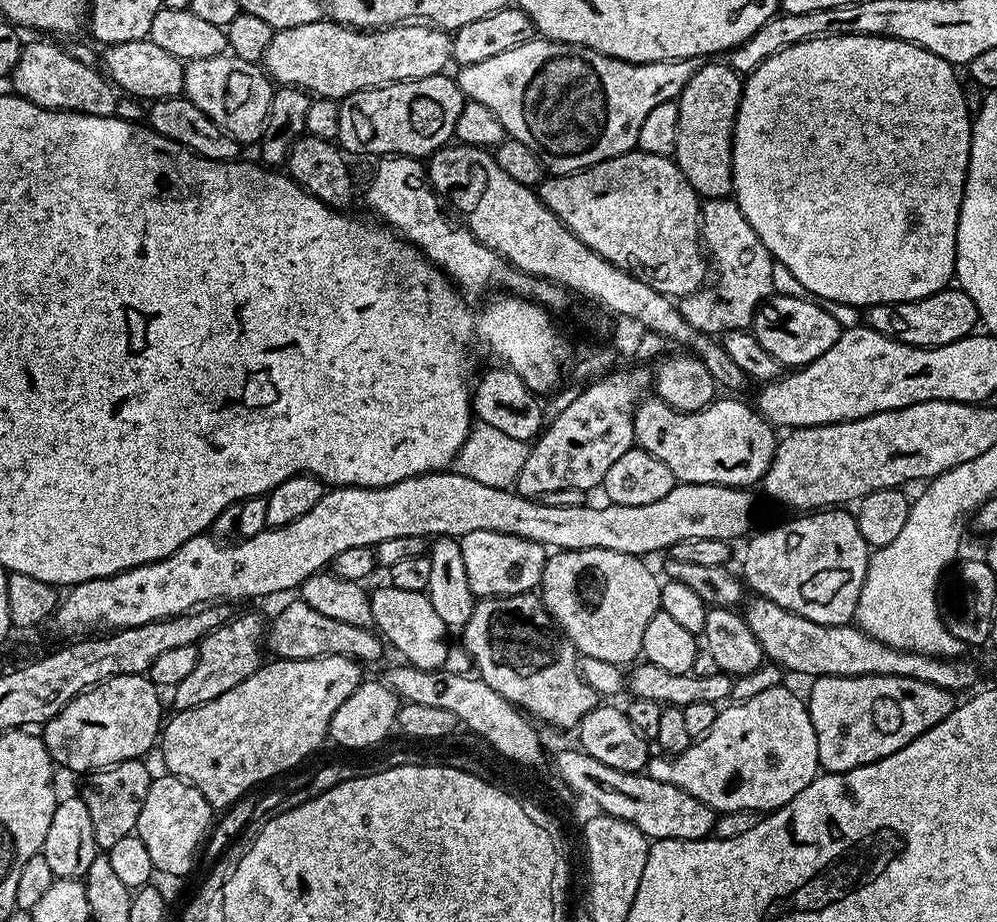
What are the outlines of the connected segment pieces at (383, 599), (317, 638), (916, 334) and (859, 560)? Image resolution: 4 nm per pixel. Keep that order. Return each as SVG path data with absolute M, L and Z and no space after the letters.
M391 586L371 593L372 623L375 631L389 645L401 652L403 659L415 668L444 668L448 660L448 634L443 619L431 606L427 595L414 590L398 590Z
M293 598L266 628L266 648L277 660L309 660L319 656L345 656L367 666L383 654L386 644L372 628L350 626L346 622L338 622L334 618L326 618L326 614L318 614L318 610L306 606L306 602Z
M949 286L921 300L901 304L873 304L863 313L863 323L878 334L915 348L937 348L973 335L980 324L974 298L959 286Z
M816 510L797 516L797 520L768 528L747 541L743 583L752 587L756 596L778 602L778 606L802 614L810 622L849 623L856 615L870 555L856 517L848 510Z

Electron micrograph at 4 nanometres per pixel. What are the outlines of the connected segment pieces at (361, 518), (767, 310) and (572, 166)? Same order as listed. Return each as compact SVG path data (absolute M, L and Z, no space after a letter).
M445 470L443 472L427 472L425 476L415 476L414 478L406 478L402 482L394 482L394 486L382 486L381 488L337 488L329 487L325 491L324 496L318 502L318 506L314 506L314 510L310 510L306 514L302 514L302 518L298 518L298 522L290 522L281 528L265 527L264 531L254 534L254 538L232 542L225 546L221 541L213 540L211 535L201 534L190 538L190 542L186 542L182 546L178 546L178 550L174 550L174 554L170 554L166 558L162 558L158 562L150 562L143 564L137 568L131 568L125 572L119 572L113 576L106 578L98 578L90 582L82 582L81 584L71 585L63 593L62 599L56 605L54 613L54 625L62 635L68 636L64 638L76 638L81 634L92 634L97 630L115 630L117 628L129 628L130 626L142 626L146 622L158 622L165 620L171 616L177 616L183 612L191 612L197 606L211 604L213 602L233 602L232 600L252 600L255 596L272 596L275 592L288 592L299 589L302 582L306 582L306 578L310 578L315 572L327 569L331 565L334 558L338 558L338 554L342 554L342 550L350 550L350 546L366 546L372 548L378 542L382 542L386 538L410 538L411 536L423 536L425 538L435 538L439 536L450 536L459 538L466 534L474 534L474 530L490 530L498 534L510 534L518 538L526 538L530 542L538 542L544 545L548 550L590 550L591 548L605 548L606 550L618 550L625 552L631 556L641 558L647 557L647 552L656 552L659 548L664 550L671 549L672 545L682 542L683 540L693 540L694 538L718 538L729 542L735 541L735 536L749 535L748 523L752 520L752 496L751 491L742 488L728 488L725 484L681 484L677 483L675 488L670 490L670 494L666 494L666 498L658 498L658 502L650 502L646 506L622 506L621 504L605 503L605 508L590 508L587 503L576 506L546 506L540 504L539 499L522 496L515 490L507 488L495 488L494 486L486 486L482 482L474 482L474 478L462 478L462 474Z
M773 294L757 308L756 316L752 319L752 335L769 354L774 354L781 366L803 366L814 362L814 358L826 354L826 350L838 342L842 331L842 325L824 309L827 307L823 303L800 296Z
M533 38L514 46L514 50L494 54L494 58L463 65L454 79L467 99L490 106L492 113L502 122L505 133L511 139L522 142L522 146L530 146L549 173L567 174L581 172L598 162L633 151L646 114L662 102L676 100L697 67L696 60L631 64L586 46Z

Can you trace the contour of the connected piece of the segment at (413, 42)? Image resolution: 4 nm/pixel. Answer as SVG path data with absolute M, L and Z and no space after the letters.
M321 18L318 22L310 22L310 26L273 31L270 50L266 50L262 67L277 85L302 88L313 97L341 101L345 96L367 88L380 88L384 84L396 84L399 80L441 75L451 60L452 36L445 29L428 22L401 22L387 28L361 30Z

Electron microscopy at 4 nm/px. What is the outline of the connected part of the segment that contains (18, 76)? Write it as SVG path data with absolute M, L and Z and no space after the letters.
M27 41L18 65L12 72L10 83L15 95L46 109L84 112L98 117L113 116L118 110L117 91L110 80L99 69L78 62L65 47L60 48L56 44Z

